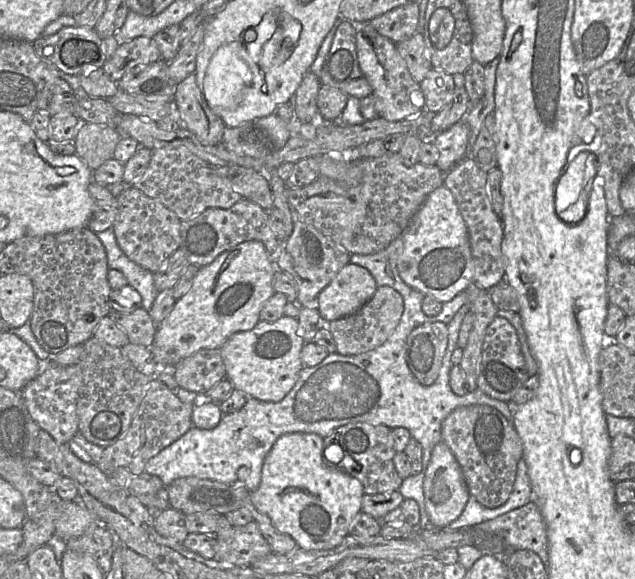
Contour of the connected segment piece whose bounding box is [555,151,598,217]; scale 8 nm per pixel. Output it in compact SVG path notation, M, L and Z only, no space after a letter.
M590 151L580 152L567 163L555 189L555 209L559 217L579 199L582 189L591 185L597 171L598 157Z

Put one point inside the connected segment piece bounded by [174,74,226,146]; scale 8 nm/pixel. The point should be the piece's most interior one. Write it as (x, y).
(192, 111)

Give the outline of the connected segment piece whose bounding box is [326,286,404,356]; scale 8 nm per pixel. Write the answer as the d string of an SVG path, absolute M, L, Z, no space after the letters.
M378 286L373 297L355 314L327 324L338 354L344 356L358 355L382 345L399 324L404 310L404 301L400 293L389 286Z

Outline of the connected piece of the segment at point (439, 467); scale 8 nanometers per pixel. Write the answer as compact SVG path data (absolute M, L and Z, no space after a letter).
M443 442L437 443L432 452L423 482L425 508L431 525L438 529L456 520L463 512L470 493L461 467L449 447Z

